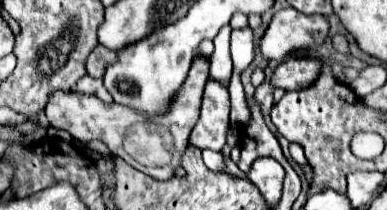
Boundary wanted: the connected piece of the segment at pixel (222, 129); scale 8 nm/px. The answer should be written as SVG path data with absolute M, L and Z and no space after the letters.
M210 79L204 89L200 119L190 133L190 145L198 149L222 151L230 127L230 97L224 85Z

